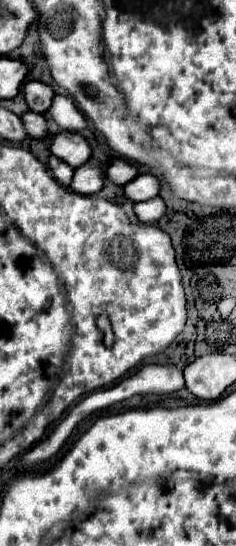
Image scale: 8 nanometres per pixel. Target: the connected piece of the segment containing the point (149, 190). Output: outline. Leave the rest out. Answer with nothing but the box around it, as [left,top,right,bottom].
[123,173,159,201]

